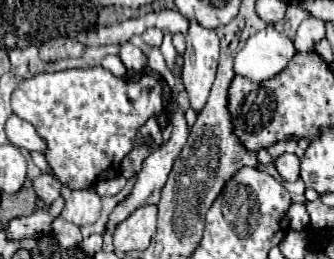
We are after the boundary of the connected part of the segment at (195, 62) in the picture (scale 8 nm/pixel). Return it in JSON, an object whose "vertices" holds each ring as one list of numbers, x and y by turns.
{"vertices":[[198,22,190,24,186,34,186,52,182,82,190,96,190,106,200,112,210,94,210,86,216,76,218,66,218,36,214,30,200,26]]}

